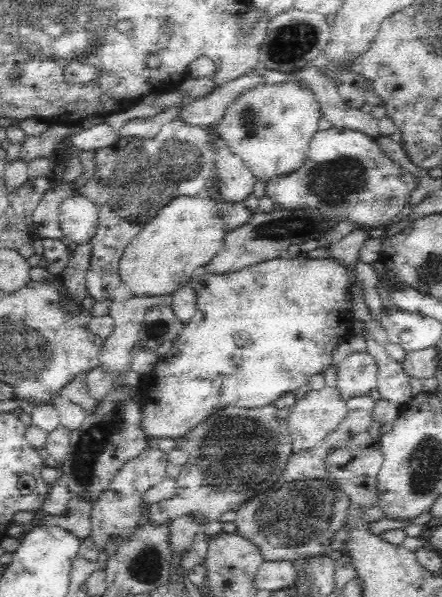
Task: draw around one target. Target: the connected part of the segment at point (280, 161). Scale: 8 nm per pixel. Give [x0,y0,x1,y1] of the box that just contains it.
[219,81,322,183]

